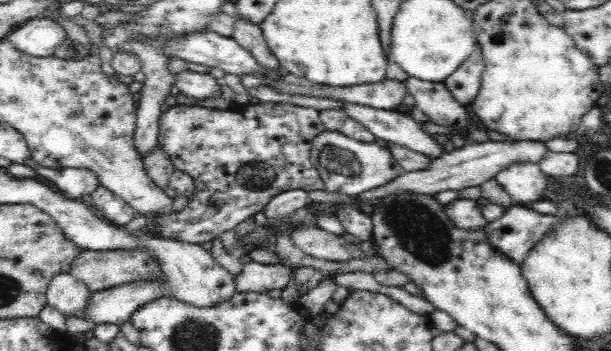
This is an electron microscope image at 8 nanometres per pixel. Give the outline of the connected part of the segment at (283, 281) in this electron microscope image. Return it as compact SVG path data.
M249 260L243 264L240 274L233 275L233 279L236 283L237 293L256 292L263 294L268 290L274 290L274 288L282 290L292 278L292 273L292 268L286 268L280 263L262 264Z

